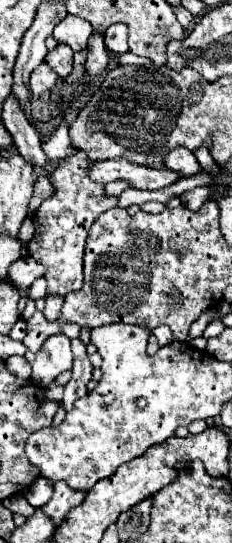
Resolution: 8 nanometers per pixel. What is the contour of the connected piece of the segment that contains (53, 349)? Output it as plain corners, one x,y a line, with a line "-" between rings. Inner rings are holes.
65,334
49,336
39,352
27,352
25,358
33,368
31,382
45,388
63,370
71,368
71,340

